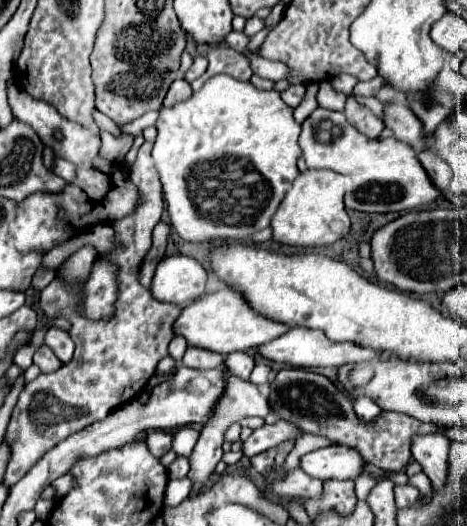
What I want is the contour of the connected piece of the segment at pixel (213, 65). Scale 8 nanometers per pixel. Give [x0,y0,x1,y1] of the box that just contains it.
[191,44,251,92]

